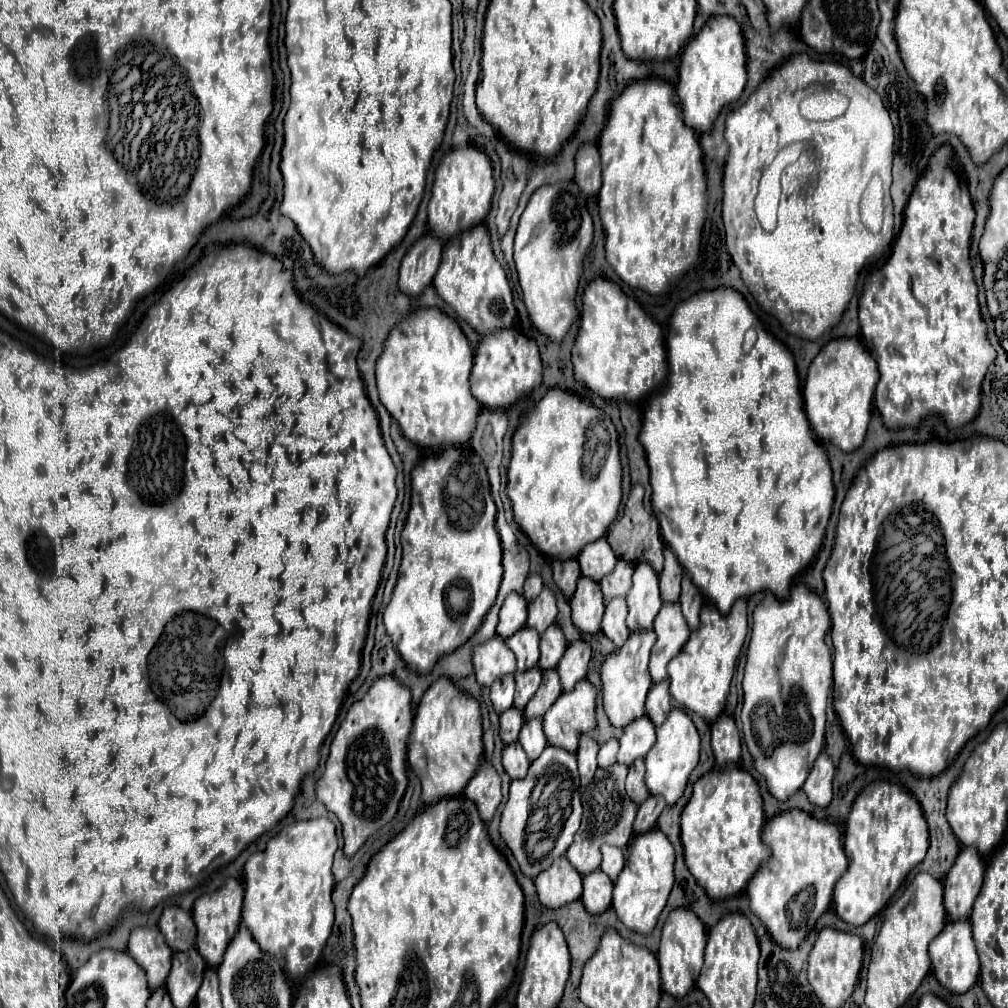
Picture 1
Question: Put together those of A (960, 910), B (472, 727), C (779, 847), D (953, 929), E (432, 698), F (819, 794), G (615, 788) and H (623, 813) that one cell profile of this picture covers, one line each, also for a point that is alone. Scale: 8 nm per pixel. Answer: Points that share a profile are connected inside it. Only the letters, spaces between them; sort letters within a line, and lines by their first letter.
A
B E
C
D
F
G H

